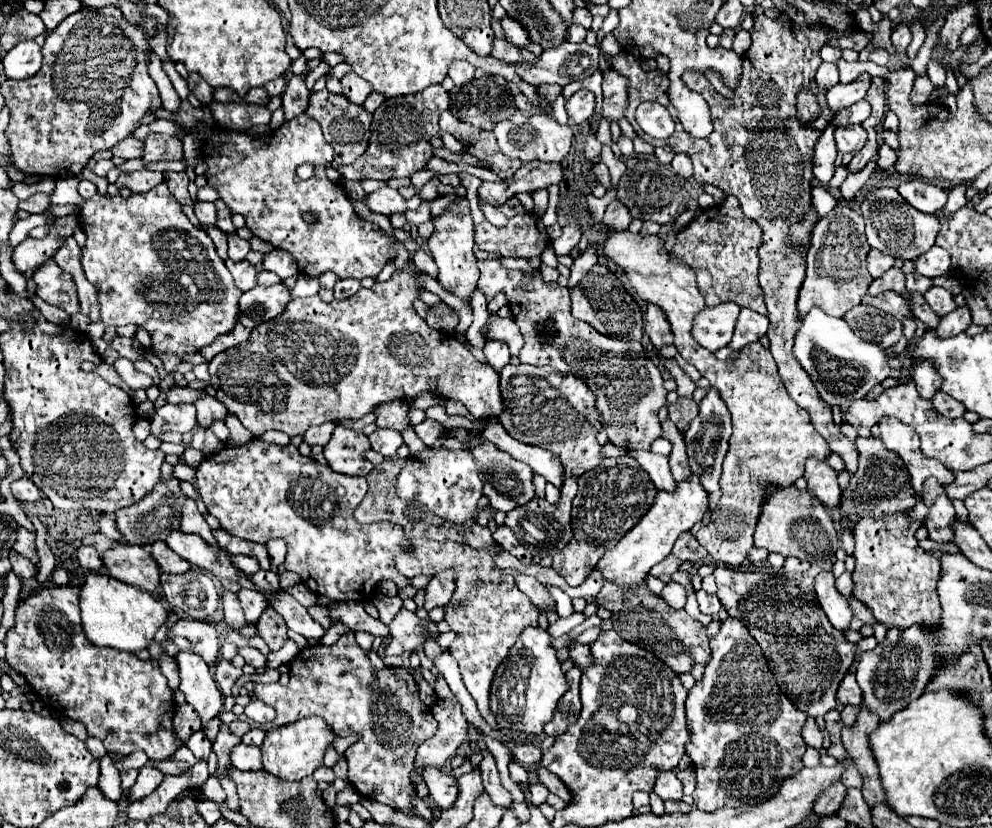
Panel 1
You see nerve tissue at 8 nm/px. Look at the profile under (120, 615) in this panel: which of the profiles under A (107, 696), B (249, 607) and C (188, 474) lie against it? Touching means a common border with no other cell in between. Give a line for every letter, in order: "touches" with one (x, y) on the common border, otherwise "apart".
A: touches (85, 633)
B: apart
C: apart

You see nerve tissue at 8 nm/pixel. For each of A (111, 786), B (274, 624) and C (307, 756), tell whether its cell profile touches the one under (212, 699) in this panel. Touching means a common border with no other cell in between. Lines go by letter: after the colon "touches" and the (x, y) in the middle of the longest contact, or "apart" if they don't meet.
A: apart
B: apart
C: apart

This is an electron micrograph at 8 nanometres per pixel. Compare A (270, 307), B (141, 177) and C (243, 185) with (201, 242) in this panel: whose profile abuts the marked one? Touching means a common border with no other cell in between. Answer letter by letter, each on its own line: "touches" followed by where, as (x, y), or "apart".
A: touches (238, 306)
B: touches (149, 189)
C: apart

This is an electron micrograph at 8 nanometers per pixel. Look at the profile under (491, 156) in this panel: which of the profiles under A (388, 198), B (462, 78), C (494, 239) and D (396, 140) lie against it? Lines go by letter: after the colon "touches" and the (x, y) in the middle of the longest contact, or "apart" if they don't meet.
A: apart
B: apart
C: apart
D: touches (438, 119)

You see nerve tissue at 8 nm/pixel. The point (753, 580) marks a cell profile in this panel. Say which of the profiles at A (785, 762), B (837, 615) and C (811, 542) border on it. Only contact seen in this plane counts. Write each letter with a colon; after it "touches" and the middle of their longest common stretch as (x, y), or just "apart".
A: touches (768, 666)
B: touches (821, 605)
C: touches (817, 564)

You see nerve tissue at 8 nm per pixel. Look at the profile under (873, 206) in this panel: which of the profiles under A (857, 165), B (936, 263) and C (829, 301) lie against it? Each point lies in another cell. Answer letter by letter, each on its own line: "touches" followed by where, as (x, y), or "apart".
A: apart
B: touches (923, 253)
C: touches (864, 229)

